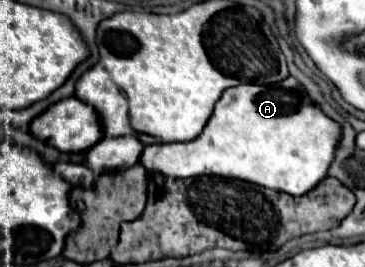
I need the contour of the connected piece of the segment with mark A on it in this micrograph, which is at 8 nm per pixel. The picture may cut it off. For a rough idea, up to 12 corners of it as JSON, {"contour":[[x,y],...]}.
{"contour":[[294,80],[228,88],[190,142],[144,146],[168,178],[302,196],[340,138]]}

